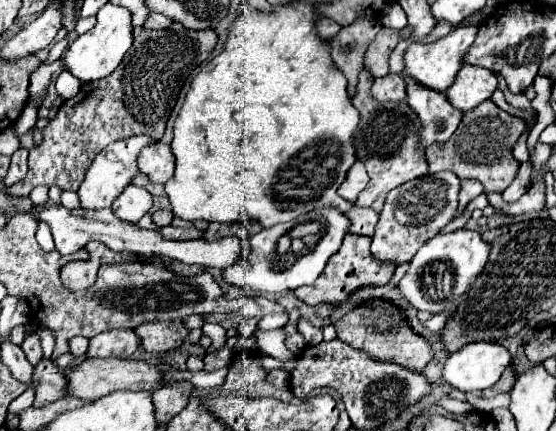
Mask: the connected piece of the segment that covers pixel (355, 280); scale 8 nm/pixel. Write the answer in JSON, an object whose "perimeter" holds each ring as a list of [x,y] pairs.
{"perimeter":[[[348,233],[342,241],[342,247],[338,253],[334,253],[322,271],[322,275],[316,279],[316,283],[308,287],[298,287],[296,297],[308,305],[318,305],[326,301],[344,301],[354,289],[362,285],[384,285],[394,275],[396,267],[394,263],[378,263],[378,259],[370,259],[370,237],[364,235],[352,235]]]}

